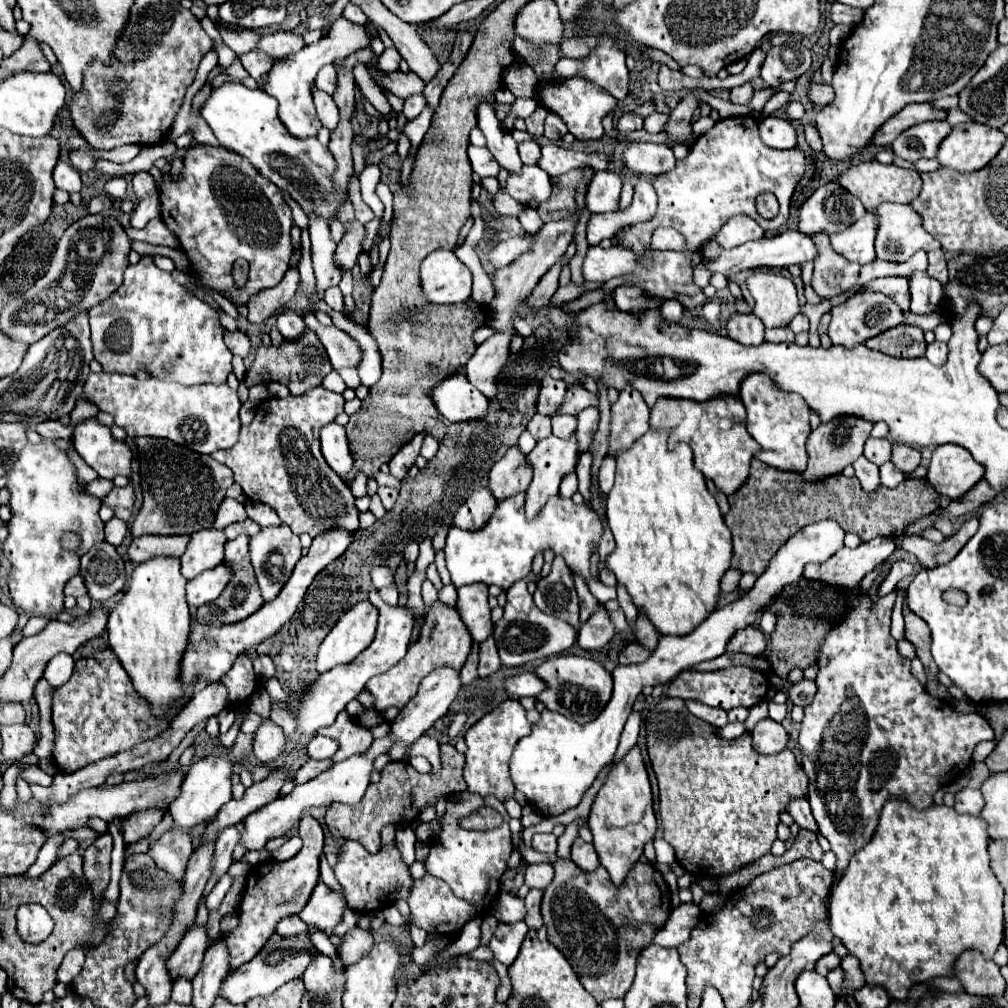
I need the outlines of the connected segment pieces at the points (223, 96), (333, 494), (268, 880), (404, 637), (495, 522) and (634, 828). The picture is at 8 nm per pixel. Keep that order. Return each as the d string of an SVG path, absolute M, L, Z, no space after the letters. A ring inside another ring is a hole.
M237 81L223 83L221 87L213 89L211 97L205 101L201 117L207 121L225 149L237 151L239 155L247 157L263 177L273 181L279 189L287 191L303 207L305 213L309 213L309 209L317 209L317 213L321 213L329 221L345 203L337 201L333 193L331 175L335 169L335 161L329 149L323 147L317 139L297 141L293 135L289 135L289 131L277 117L277 101L265 91L251 91ZM293 167L299 167L299 179L285 175L285 171Z
M321 385L287 399L271 397L259 403L251 425L241 429L239 443L229 451L211 453L211 457L233 471L235 481L251 501L275 509L279 519L289 525L293 533L317 537L319 533L337 527L355 533L359 529L355 497L349 485L329 469L319 449L321 425L335 421L335 417L343 413L343 403L345 399L341 393L329 391Z
M305 815L299 823L299 837L303 839L303 847L293 859L283 863L265 861L261 865L253 865L253 869L249 871L243 899L237 909L241 923L227 935L231 953L231 971L237 969L237 965L251 961L267 943L267 939L273 935L277 921L287 915L297 915L311 897L311 891L319 881L319 857L323 855L325 835L319 821L311 815Z
M374 586L368 593L368 599L379 611L375 639L361 655L357 655L355 661L351 661L347 665L337 665L335 669L319 675L317 681L303 695L299 695L295 699L295 711L297 711L297 729L295 729L295 733L299 737L309 737L311 739L319 733L319 729L333 725L339 711L343 711L345 705L349 701L353 701L365 689L365 683L373 675L385 673L401 657L405 657L407 647L409 647L409 639L411 639L411 631L413 631L413 615L405 607L387 605L381 600Z
M515 493L507 499L501 499L491 515L491 519L477 531L465 531L459 527L451 527L445 545L447 569L451 573L451 581L455 587L485 583L497 585L507 591L515 581L523 579L531 571L531 563L537 553L545 553L551 549L555 555L561 555L567 567L585 579L589 591L605 603L617 598L617 588L609 587L593 579L591 575L591 555L597 551L603 535L603 525L595 511L585 503L577 505L573 499L563 499L561 495L549 497L545 507L537 513L535 519L527 519L525 515L525 493Z
M633 747L621 761L611 763L611 769L599 789L591 815L587 819L587 827L593 833L593 845L585 843L583 839L575 839L571 847L571 859L577 867L585 871L593 871L601 865L609 871L611 881L621 885L633 863L643 855L643 845L653 839L657 831L657 819L653 813L653 799L651 799L651 785L647 777L647 769L641 757L639 747Z

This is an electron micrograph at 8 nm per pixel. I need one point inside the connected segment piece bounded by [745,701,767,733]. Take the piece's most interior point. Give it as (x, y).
(758, 712)

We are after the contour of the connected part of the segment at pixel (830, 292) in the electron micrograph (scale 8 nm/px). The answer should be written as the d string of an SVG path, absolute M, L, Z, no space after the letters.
M825 233L813 235L813 241L821 245L821 253L815 261L813 271L813 289L817 295L835 297L855 287L859 279L859 265L853 261L845 261L845 258L829 249L829 237Z

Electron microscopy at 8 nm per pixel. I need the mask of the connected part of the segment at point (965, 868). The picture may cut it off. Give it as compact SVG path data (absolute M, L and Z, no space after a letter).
M893 797L885 803L879 825L867 845L863 845L849 861L841 881L835 883L829 899L829 927L835 937L841 939L841 943L849 949L851 955L855 955L861 961L861 969L867 977L869 985L881 985L885 991L895 999L907 999L907 991L913 983L923 983L933 977L951 977L953 975L953 961L965 951L965 949L977 949L985 953L985 957L993 957L999 943L1003 941L1003 889L993 875L989 867L989 833L987 823L983 817L971 817L971 815L959 815L953 807L947 805L931 805L927 809L917 809L909 805L905 797Z

